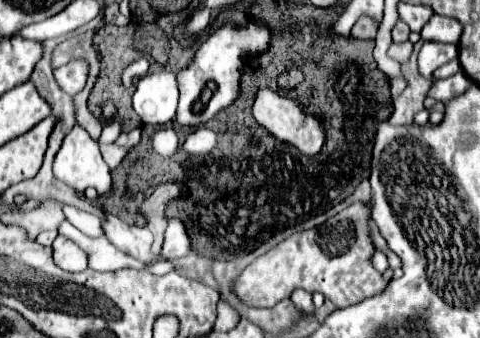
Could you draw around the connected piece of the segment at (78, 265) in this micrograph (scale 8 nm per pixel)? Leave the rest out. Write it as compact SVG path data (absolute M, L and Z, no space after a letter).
M57 235L53 241L53 261L69 273L81 273L87 269L87 251L83 251L79 245L69 241L67 237Z

